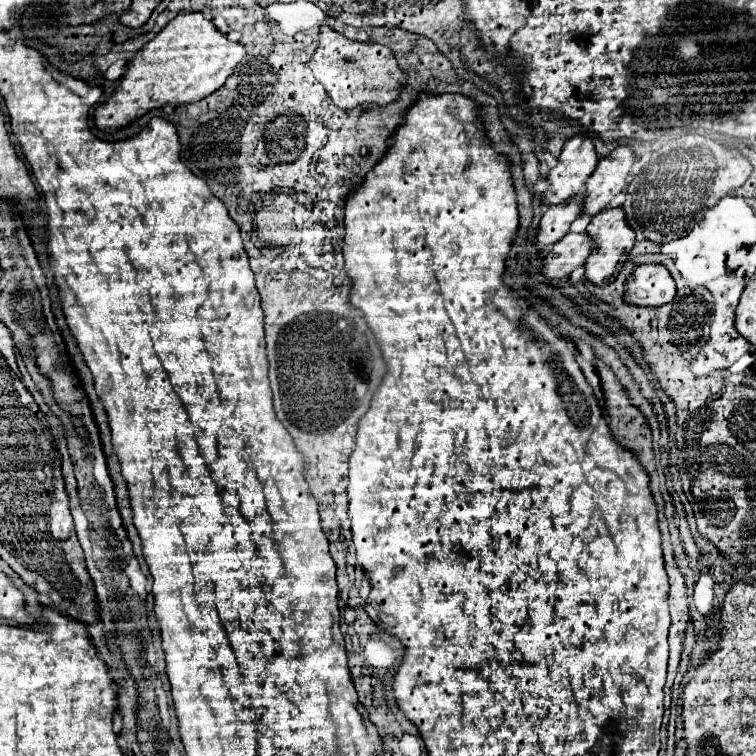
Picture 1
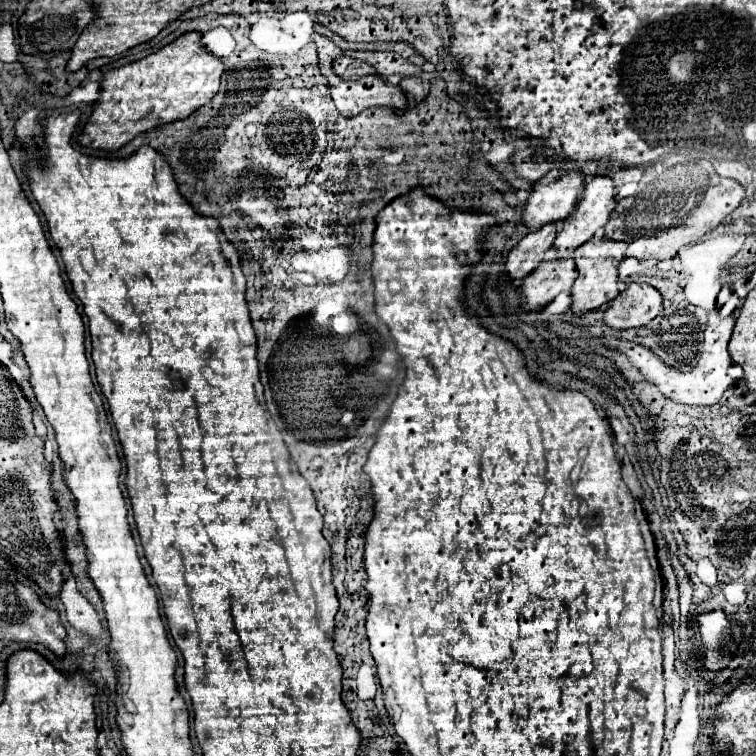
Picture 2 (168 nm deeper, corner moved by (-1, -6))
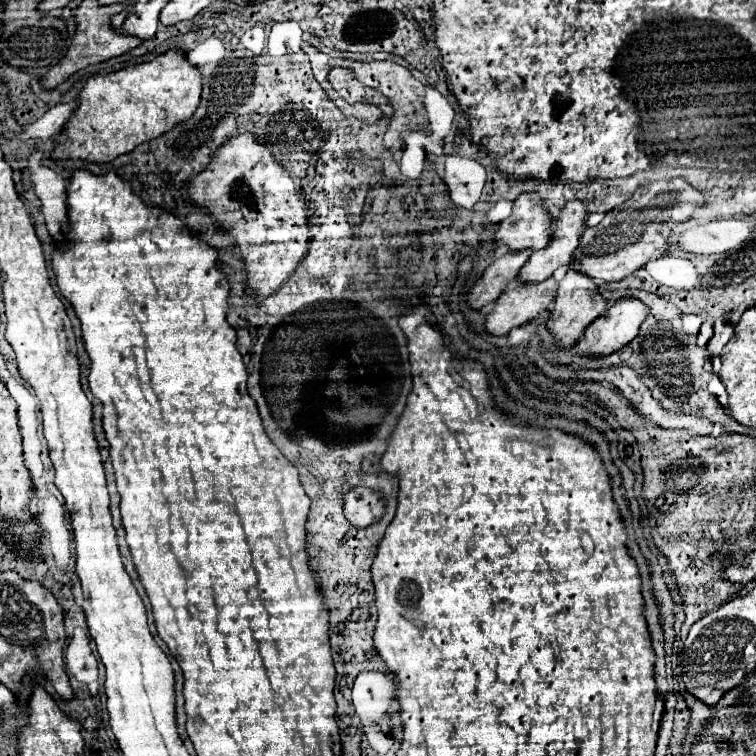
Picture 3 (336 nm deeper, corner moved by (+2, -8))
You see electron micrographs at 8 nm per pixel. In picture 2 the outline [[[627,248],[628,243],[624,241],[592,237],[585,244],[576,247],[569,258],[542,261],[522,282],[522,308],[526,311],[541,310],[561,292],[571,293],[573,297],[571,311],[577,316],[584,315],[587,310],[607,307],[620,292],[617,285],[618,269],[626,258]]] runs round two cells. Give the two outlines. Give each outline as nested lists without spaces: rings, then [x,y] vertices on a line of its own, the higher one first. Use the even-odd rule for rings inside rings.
[[[594,238],[582,244],[572,252],[572,259],[576,263],[577,277],[573,282],[572,289],[569,291],[573,297],[571,311],[574,315],[584,315],[587,310],[595,310],[597,308],[605,308],[607,304],[614,300],[620,290],[618,290],[617,282],[619,274],[619,266],[625,260],[628,243],[611,238]]]
[[[572,257],[542,261],[522,282],[522,308],[541,310],[561,292],[569,292],[576,277],[576,263]]]

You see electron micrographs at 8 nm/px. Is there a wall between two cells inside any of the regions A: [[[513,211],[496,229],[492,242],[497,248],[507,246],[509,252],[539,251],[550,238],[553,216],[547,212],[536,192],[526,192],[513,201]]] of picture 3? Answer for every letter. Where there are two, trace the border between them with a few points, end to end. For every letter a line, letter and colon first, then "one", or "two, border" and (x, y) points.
A: one

